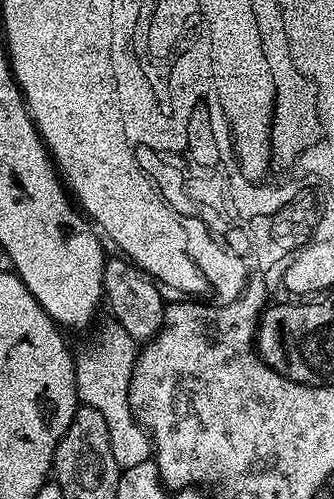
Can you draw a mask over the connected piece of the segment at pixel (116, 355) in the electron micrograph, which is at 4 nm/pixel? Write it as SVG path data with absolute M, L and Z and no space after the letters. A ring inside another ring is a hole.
M105 319L96 333L96 342L81 351L76 363L76 395L80 405L94 407L106 419L106 431L110 431L110 451L114 451L114 463L121 471L146 463L152 456L152 438L136 421L128 402L130 379L134 375L138 342L122 327L122 323Z

